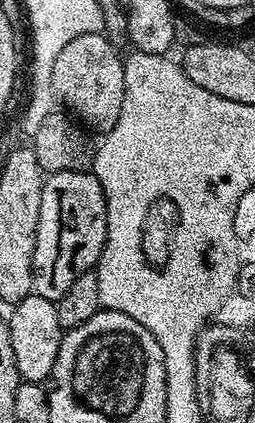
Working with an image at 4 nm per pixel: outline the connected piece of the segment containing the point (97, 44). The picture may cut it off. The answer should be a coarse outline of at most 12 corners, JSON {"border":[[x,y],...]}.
{"border":[[103,32],[75,34],[50,93],[84,127],[111,130],[123,58]]}

